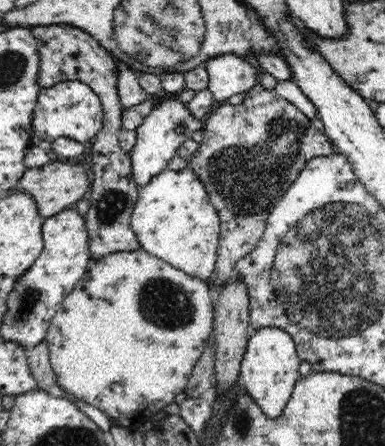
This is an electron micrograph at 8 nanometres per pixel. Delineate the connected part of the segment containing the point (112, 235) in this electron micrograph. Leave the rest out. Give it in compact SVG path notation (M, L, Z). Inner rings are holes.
M68 24L32 26L30 29L37 40L40 88L50 88L59 82L78 80L87 84L99 96L103 106L102 126L89 143L87 151L92 170L94 170L94 178L89 184L87 194L91 204L84 215L85 226L89 233L88 246L91 258L96 260L114 254L114 252L130 252L140 249L137 235L131 224L140 186L134 181L134 175L132 175L132 159L119 141L119 134L123 132L121 116L125 106L119 99L117 68L113 54L92 35Z

